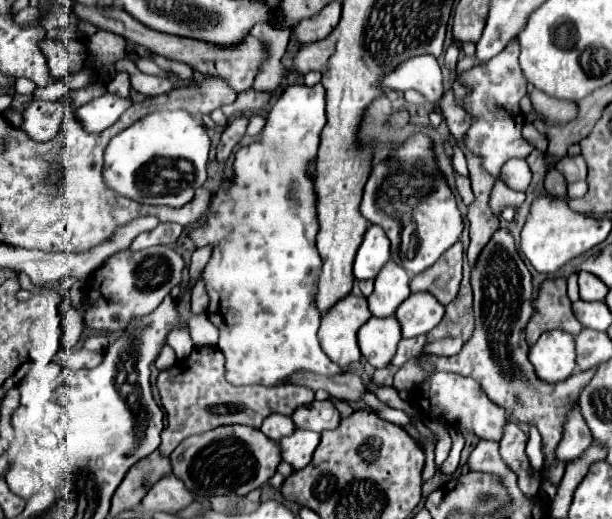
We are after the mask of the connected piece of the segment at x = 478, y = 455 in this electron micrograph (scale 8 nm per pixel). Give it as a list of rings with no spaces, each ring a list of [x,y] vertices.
[[[490,440],[478,442],[478,446],[472,450],[468,458],[468,464],[470,464],[470,470],[480,470],[480,472],[498,472],[498,468],[506,472],[508,468],[498,454],[498,442],[490,442]]]

